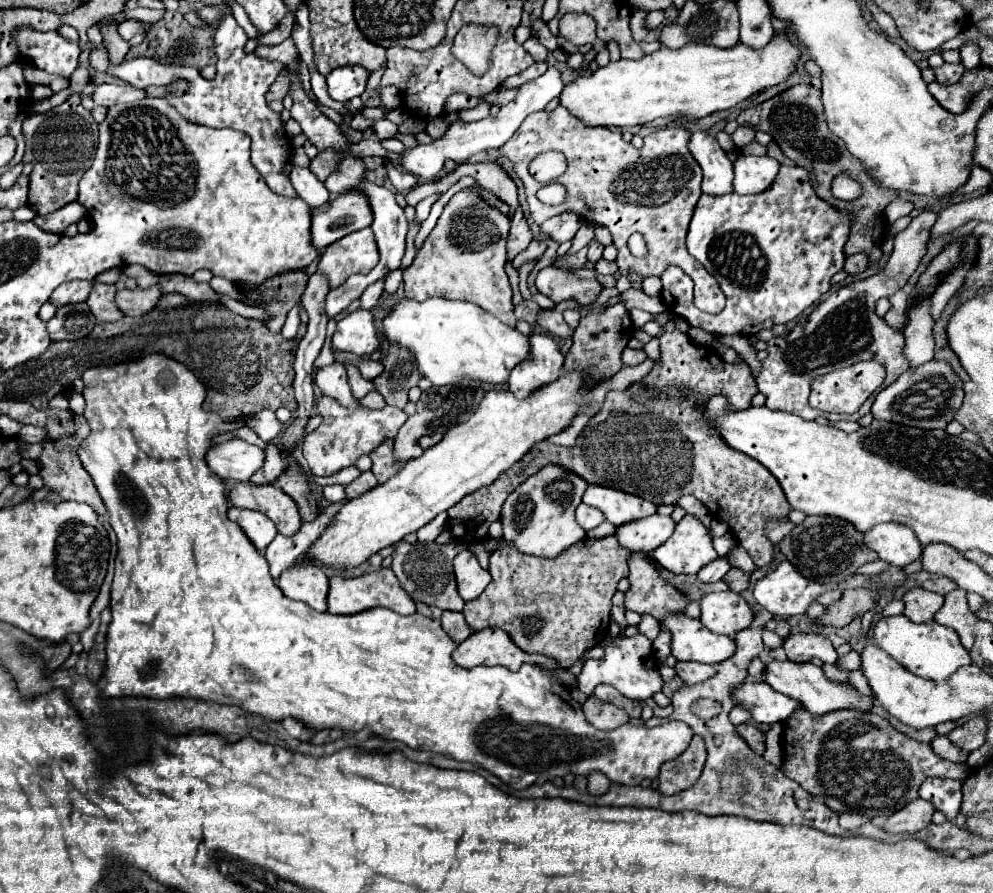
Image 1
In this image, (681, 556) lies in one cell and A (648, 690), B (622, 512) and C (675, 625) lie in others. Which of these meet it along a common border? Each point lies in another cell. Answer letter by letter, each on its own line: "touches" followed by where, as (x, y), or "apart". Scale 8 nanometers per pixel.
A: apart
B: apart
C: apart

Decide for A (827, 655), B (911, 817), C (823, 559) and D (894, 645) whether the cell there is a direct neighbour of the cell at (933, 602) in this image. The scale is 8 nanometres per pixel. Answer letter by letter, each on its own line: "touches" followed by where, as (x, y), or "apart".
A: apart
B: apart
C: apart
D: touches (915, 621)

